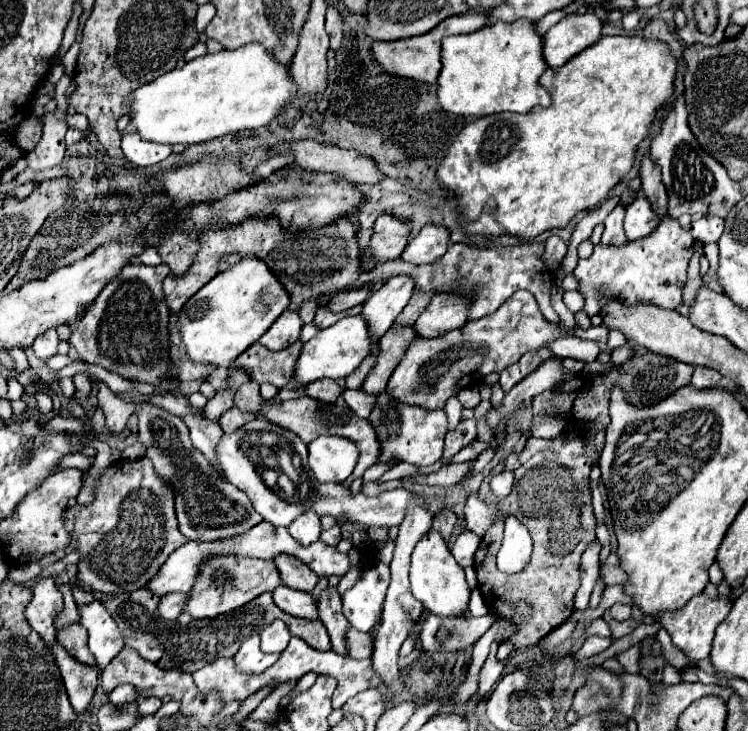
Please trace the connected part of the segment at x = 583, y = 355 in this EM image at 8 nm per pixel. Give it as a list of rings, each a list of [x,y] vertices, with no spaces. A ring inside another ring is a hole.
[[[566,336],[566,338],[558,338],[550,344],[546,344],[546,348],[550,348],[556,356],[558,354],[568,354],[576,360],[582,360],[582,362],[594,362],[596,356],[600,354],[600,348],[598,348],[598,342],[586,342],[586,340],[580,340],[576,336]]]

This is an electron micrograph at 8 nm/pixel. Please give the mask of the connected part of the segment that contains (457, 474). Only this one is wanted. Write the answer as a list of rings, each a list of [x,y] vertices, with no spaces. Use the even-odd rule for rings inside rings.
[[[474,460],[464,462],[464,464],[450,464],[450,466],[444,466],[442,470],[434,472],[430,476],[414,476],[414,478],[410,478],[410,482],[422,484],[422,486],[440,486],[440,488],[456,486],[470,474],[472,464],[474,464]]]

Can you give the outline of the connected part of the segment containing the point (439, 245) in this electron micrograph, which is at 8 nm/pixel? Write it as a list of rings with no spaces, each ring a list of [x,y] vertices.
[[[424,226],[418,236],[414,236],[406,250],[402,252],[402,260],[410,264],[432,264],[448,250],[448,230],[442,226]]]

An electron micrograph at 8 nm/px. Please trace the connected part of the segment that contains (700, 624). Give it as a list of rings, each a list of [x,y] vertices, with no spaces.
[[[723,580],[718,585],[718,600],[710,600],[704,594],[694,596],[684,608],[680,610],[672,610],[670,614],[658,614],[654,616],[654,620],[662,622],[662,626],[668,630],[668,634],[672,636],[674,646],[678,646],[690,660],[704,660],[710,656],[710,648],[712,648],[712,638],[714,638],[714,630],[716,626],[726,618],[726,614],[730,612],[732,602],[728,600],[730,593],[730,585]]]

